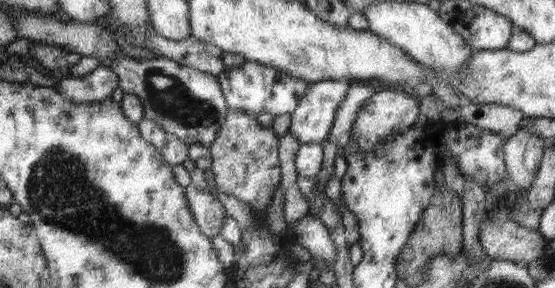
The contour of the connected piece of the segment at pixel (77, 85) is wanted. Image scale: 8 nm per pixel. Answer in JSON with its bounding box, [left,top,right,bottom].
[54,66,119,103]

